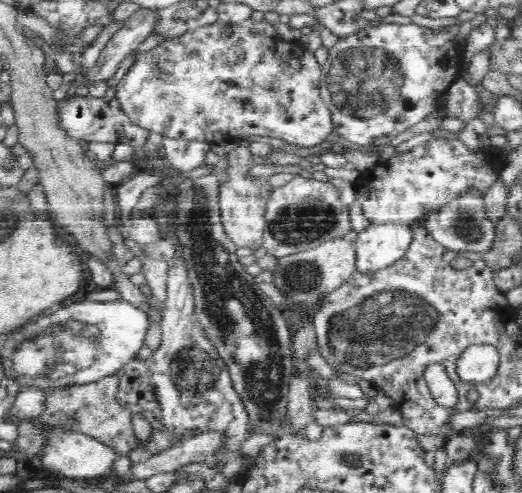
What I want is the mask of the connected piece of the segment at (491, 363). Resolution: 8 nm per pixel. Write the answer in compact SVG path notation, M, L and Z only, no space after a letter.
M470 345L460 355L456 369L464 382L485 382L493 379L499 368L496 349L491 345Z

